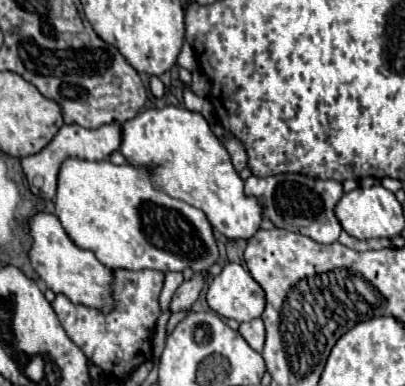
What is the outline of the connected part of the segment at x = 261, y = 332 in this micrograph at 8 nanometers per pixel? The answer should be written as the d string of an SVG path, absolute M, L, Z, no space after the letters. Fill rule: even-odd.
M253 319L253 321L241 323L239 333L243 335L243 339L245 339L257 353L263 351L263 345L265 345L265 325L263 325L261 319Z

